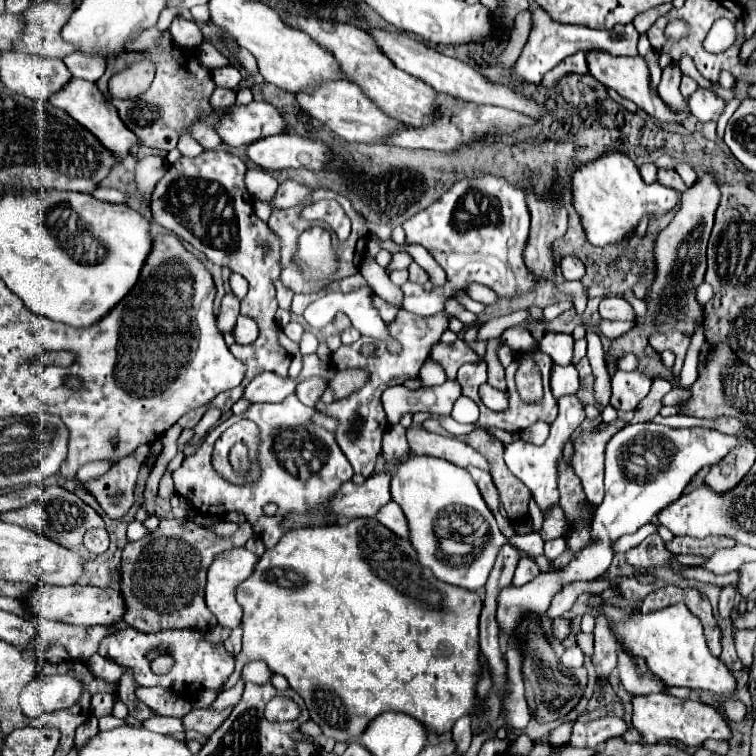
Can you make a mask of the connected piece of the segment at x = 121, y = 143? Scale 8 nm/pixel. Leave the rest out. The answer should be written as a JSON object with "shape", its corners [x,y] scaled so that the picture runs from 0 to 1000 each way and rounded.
{"shape":[[[94,103],[94,106],[89,106],[89,111],[81,119],[67,124],[65,135],[70,140],[86,146],[97,159],[102,159],[118,175],[123,175],[131,183],[131,188],[155,206],[155,212],[163,212],[171,204],[171,196],[181,188],[181,180],[160,161],[160,156],[155,153],[155,146],[149,143],[149,138],[144,138],[144,132],[139,132],[139,127],[134,127],[126,108]]]}

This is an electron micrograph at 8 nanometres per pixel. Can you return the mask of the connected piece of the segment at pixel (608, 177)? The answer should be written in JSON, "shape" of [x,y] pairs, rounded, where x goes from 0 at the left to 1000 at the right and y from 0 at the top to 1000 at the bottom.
{"shape":[[[806,198],[790,212],[774,214],[761,225],[755,238],[755,257],[774,312],[784,325],[813,323],[816,317],[821,317],[821,312],[843,302],[851,283],[861,288],[874,286],[885,280],[896,267],[893,251],[880,249],[874,243],[853,243],[837,212],[824,201],[813,198]]]}

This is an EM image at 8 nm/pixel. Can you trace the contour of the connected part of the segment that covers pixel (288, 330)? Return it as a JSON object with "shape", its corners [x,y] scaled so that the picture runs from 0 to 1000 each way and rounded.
{"shape":[[[382,426],[377,434],[374,434],[374,439],[388,450],[388,452],[393,452],[393,455],[398,455],[398,447],[401,447],[401,431],[396,429],[396,426]]]}

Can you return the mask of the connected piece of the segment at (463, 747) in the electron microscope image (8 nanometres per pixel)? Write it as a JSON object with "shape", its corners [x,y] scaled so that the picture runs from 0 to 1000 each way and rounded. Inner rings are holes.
{"shape":[[[626,944],[610,947],[599,960],[599,979],[604,981],[604,995],[618,995],[623,984],[623,955]]]}

